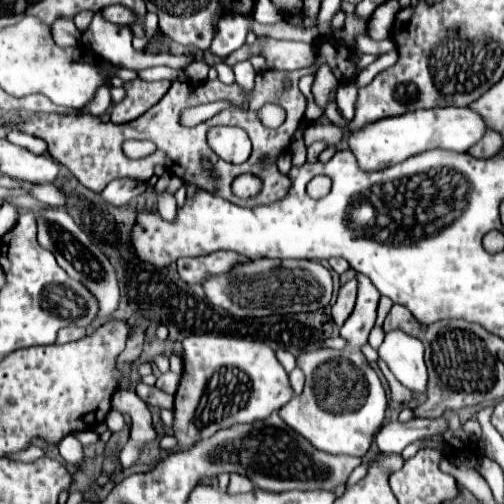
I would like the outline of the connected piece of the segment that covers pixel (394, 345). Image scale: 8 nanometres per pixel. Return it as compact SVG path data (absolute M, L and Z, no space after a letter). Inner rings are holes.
M394 329L386 333L378 353L404 387L414 393L426 393L428 373L424 365L424 345L420 339Z

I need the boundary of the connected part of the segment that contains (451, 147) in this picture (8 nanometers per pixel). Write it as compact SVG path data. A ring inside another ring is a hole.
M468 107L418 109L396 117L384 117L364 127L358 127L356 131L350 131L348 147L362 171L380 171L430 149L448 149L448 151L466 153L468 147L480 141L484 131L486 131L486 125L482 117L470 111Z

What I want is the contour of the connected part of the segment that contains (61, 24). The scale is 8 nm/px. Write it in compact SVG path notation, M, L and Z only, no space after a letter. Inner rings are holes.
M64 17L56 19L52 25L52 35L54 41L62 47L76 47L80 43L80 31L76 29L72 19L64 19Z

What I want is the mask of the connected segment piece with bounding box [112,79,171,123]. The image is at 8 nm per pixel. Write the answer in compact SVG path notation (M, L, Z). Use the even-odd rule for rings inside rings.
M130 81L124 85L126 89L126 97L116 103L112 107L112 121L114 123L128 123L136 117L140 117L142 113L146 113L152 105L156 105L162 97L167 93L171 86L169 81Z

